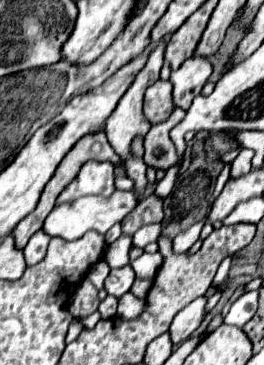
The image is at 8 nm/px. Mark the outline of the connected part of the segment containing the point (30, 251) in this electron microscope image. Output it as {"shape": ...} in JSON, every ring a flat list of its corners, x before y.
{"shape":[[37,231,37,233,29,239,29,243,27,243,25,249,23,249,27,265,35,265,35,263,39,263,39,261,45,257,49,239,51,239,51,237,49,237,45,231]]}

